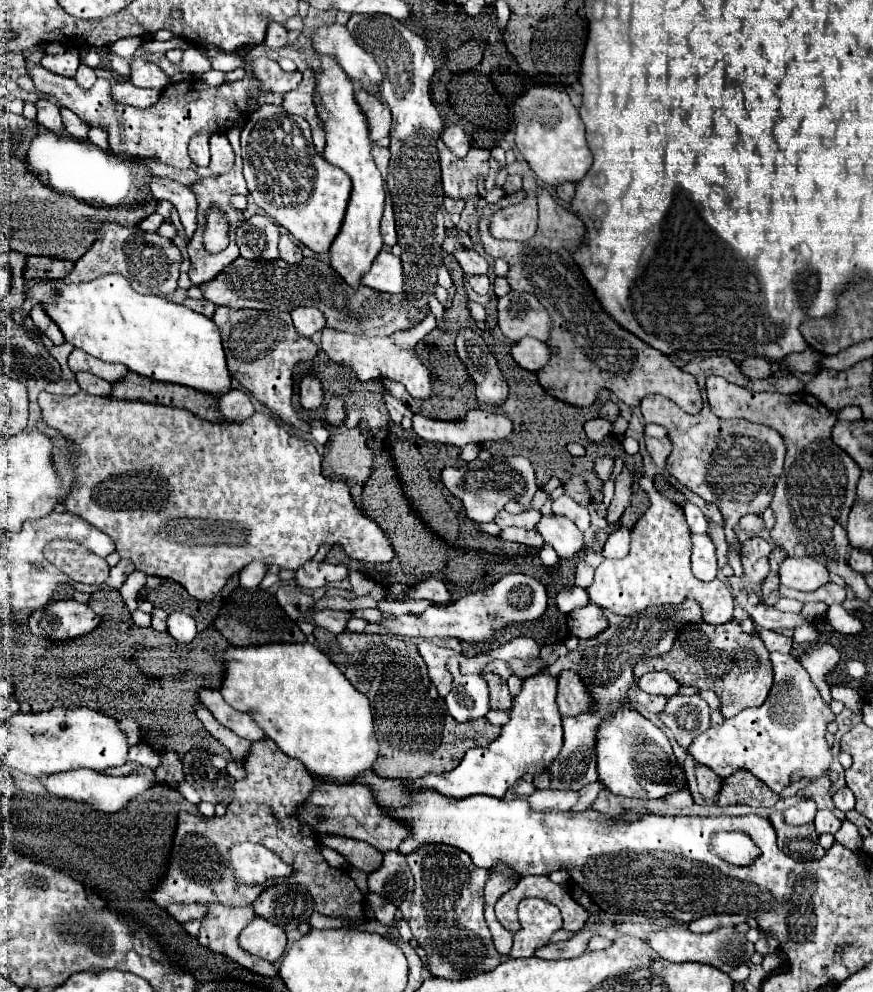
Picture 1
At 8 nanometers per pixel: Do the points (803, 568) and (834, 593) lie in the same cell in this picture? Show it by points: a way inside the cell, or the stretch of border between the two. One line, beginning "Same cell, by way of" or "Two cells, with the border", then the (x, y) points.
Two cells, with the border (781, 585), (784, 585), (788, 588), (796, 589), (798, 591), (812, 592), (831, 582)

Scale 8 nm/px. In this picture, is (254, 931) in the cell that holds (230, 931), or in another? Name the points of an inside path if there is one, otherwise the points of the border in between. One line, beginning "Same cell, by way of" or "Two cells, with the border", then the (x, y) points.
Two cells, with the border (257, 916), (240, 933), (240, 947), (248, 953), (273, 964)

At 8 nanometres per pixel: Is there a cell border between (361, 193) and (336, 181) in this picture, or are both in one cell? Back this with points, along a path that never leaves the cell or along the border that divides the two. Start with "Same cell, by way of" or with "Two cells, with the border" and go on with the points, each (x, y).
Two cells, with the border (322, 156), (328, 163), (342, 169), (352, 182), (351, 195), (345, 217), (340, 227), (340, 232), (336, 235), (329, 251)

